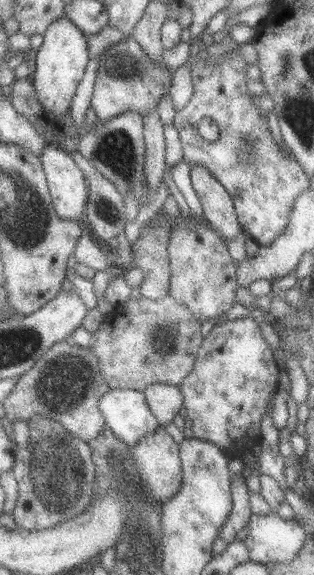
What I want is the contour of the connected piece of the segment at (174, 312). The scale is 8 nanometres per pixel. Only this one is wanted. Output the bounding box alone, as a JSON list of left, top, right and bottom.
[89,294,202,390]

